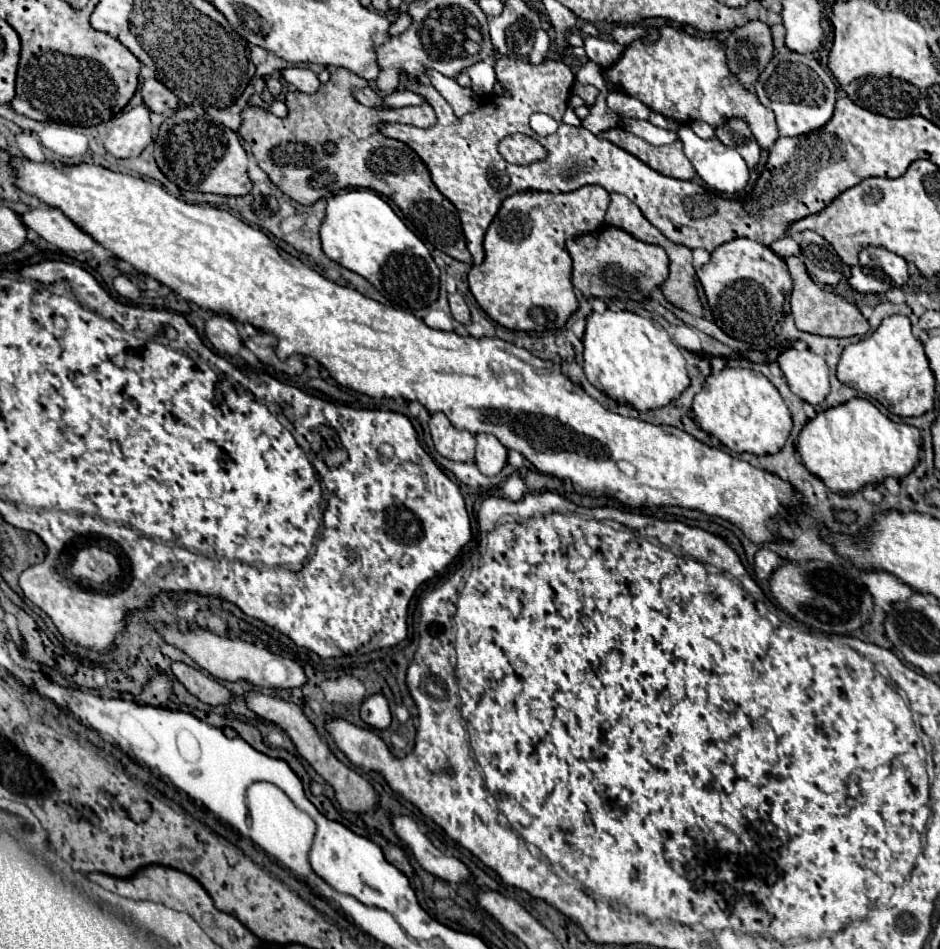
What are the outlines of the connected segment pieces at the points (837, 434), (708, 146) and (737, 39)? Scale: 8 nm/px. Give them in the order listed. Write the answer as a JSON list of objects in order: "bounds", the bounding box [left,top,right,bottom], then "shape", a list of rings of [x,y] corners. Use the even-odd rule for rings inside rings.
[{"bounds":[796,399,920,493],"shape":[[[852,399],[838,407],[820,411],[798,435],[796,449],[804,467],[820,477],[834,493],[854,493],[868,483],[912,473],[920,453],[920,431],[912,425],[894,423],[868,399]]]},{"bounds":[678,125,748,195],"shape":[[[688,125],[678,129],[680,141],[684,145],[684,155],[690,159],[690,163],[694,165],[696,173],[704,179],[704,183],[714,189],[720,191],[724,195],[734,195],[738,191],[742,191],[748,183],[748,167],[746,161],[740,157],[740,153],[736,153],[736,149],[726,147],[724,143],[720,143],[718,139],[700,139],[698,135],[692,133],[692,129]]]},{"bounds":[726,21,774,91],"shape":[[[750,21],[740,29],[734,29],[726,39],[726,57],[728,69],[748,91],[754,91],[754,85],[764,71],[764,65],[772,59],[774,45],[770,27],[760,21]]]}]

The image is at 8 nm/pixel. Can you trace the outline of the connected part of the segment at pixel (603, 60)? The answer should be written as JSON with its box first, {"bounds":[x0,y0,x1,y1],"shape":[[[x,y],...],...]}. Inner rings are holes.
{"bounds":[584,37,624,69],"shape":[[[586,37],[584,49],[588,59],[598,63],[602,69],[608,69],[608,65],[614,65],[620,59],[620,53],[624,51],[624,47],[618,45],[616,41],[606,41],[598,37]]]}

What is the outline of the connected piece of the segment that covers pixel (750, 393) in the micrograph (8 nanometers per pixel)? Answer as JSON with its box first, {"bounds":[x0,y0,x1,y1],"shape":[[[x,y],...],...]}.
{"bounds":[692,367,792,453],"shape":[[[724,367],[720,373],[708,375],[702,391],[694,397],[692,411],[696,423],[734,453],[778,453],[792,429],[792,415],[778,389],[762,373],[744,367]]]}

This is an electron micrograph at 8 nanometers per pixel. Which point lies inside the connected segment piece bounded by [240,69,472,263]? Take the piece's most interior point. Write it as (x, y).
(328, 142)

